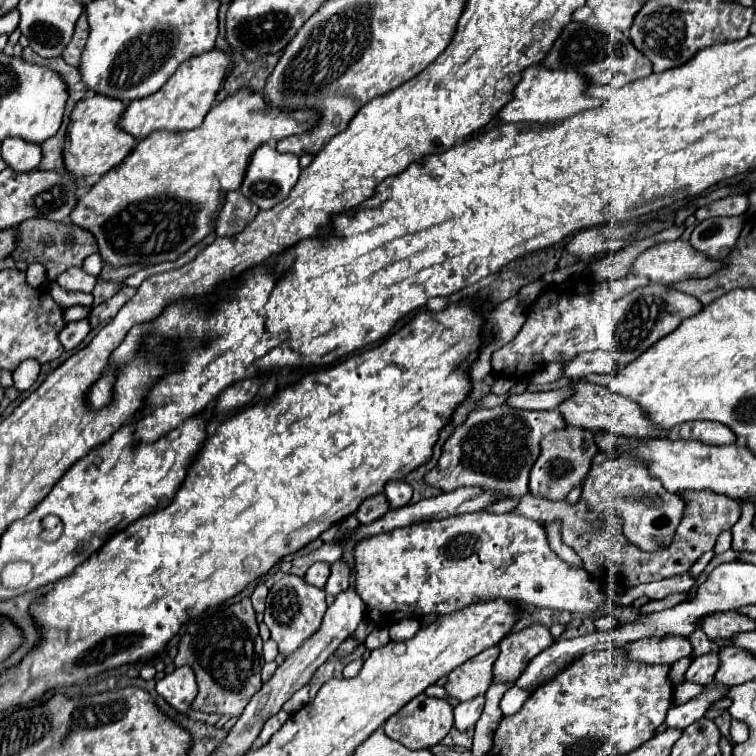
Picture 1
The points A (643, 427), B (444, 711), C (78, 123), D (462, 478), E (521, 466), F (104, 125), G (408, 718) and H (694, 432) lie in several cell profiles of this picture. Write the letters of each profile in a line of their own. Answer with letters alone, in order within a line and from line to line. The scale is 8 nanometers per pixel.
A
B G
C F
D E
H

